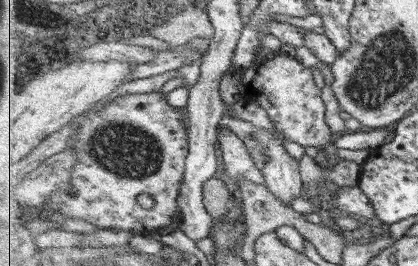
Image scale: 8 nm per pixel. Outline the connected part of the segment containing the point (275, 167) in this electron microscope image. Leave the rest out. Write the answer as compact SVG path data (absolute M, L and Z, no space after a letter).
M232 121L232 123L222 123L232 127L234 131L248 141L248 149L251 149L252 157L255 158L256 165L263 170L267 178L267 186L277 193L283 202L286 202L293 208L293 201L303 195L305 189L305 181L303 180L304 174L302 173L301 160L296 159L290 155L288 147L286 147L287 135L282 130L279 130L274 123L273 132L266 128L257 126L255 123L246 121Z

